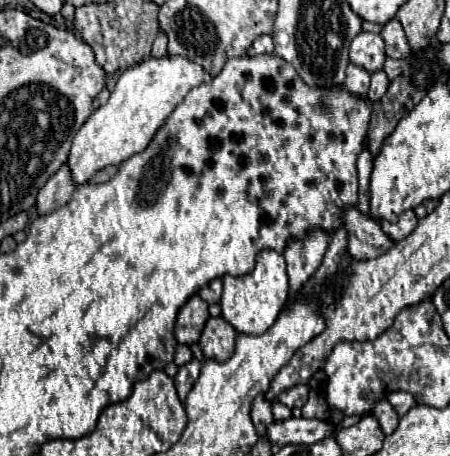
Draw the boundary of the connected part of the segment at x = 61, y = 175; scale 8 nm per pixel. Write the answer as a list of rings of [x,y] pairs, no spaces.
[[[61,166],[41,188],[41,192],[37,194],[37,212],[41,216],[47,216],[49,212],[65,206],[71,198],[75,190],[75,184],[71,182],[71,174],[69,174],[69,166]]]

